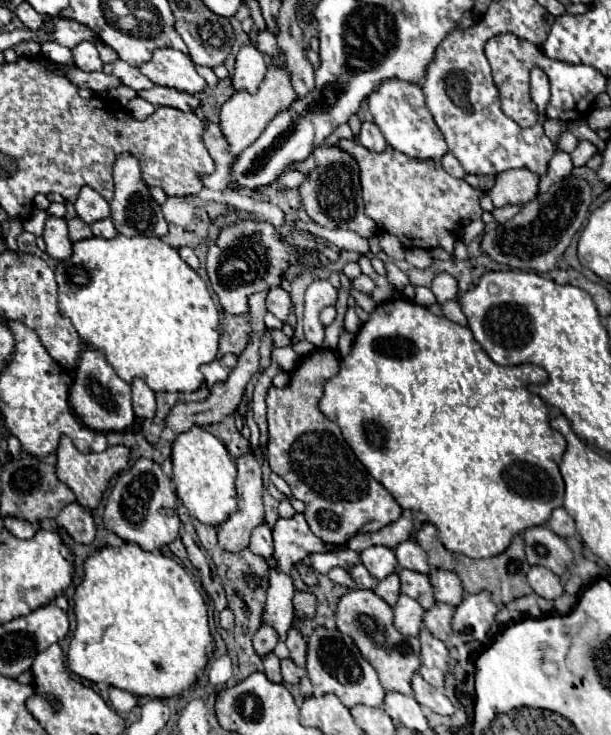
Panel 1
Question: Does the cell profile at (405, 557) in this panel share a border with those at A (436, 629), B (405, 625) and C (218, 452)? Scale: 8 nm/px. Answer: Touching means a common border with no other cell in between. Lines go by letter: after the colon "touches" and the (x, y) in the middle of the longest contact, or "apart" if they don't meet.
A: apart
B: apart
C: apart

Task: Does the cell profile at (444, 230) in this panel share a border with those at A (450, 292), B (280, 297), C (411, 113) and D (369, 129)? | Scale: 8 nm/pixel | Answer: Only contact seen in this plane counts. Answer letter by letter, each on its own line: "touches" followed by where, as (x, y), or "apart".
A: apart
B: apart
C: touches (410, 156)
D: touches (368, 148)

